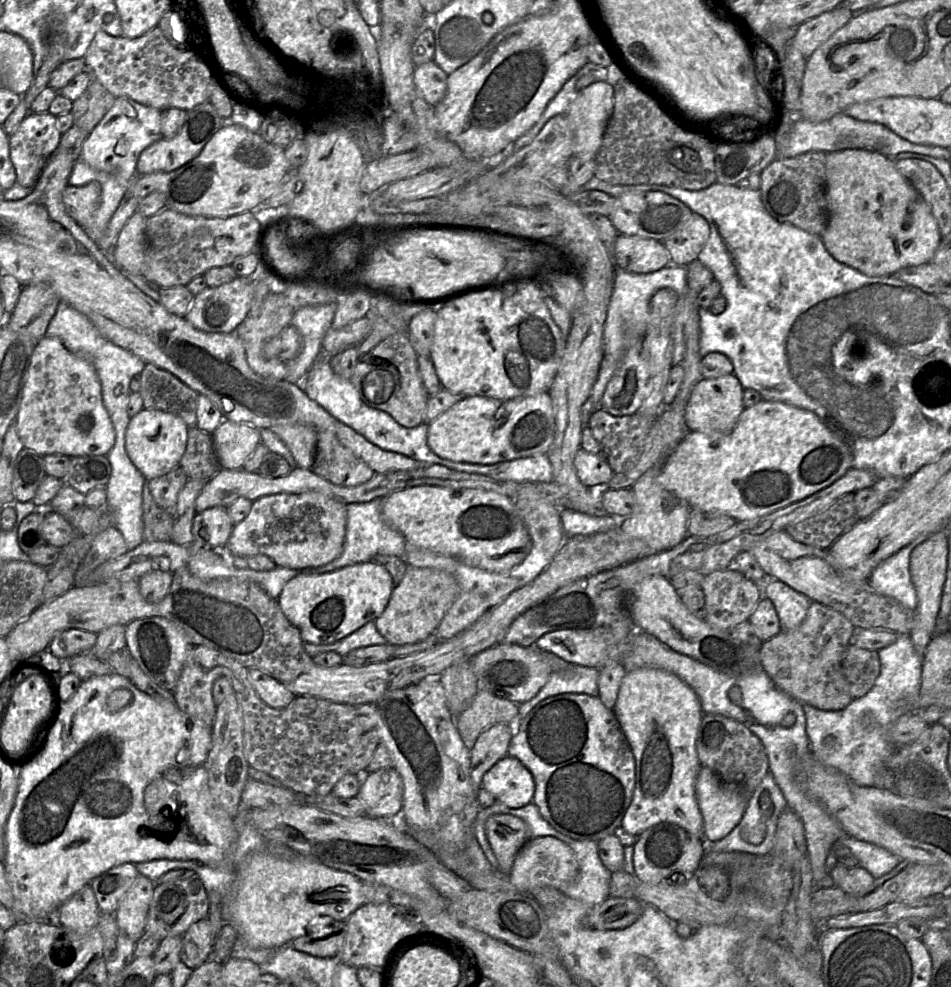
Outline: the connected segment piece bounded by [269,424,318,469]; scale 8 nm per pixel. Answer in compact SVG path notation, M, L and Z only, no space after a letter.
M301 424L276 425L269 428L290 450L296 467L311 469L315 460L318 432Z

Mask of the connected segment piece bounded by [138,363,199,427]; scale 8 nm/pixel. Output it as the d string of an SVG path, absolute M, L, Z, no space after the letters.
M146 363L140 373L143 406L172 413L182 418L188 427L197 427L198 393L172 373Z

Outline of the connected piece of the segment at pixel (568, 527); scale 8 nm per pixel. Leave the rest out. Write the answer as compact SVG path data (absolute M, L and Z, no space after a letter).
M568 508L561 509L561 520L567 536L594 534L621 528L621 520L627 516L602 516L584 514Z

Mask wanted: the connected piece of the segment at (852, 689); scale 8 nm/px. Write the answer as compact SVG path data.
M811 601L807 614L798 627L780 631L763 642L760 649L761 664L775 686L801 704L806 703L824 711L842 710L854 699L865 695L880 673L878 651L850 643L853 631L853 625L842 613L817 601Z

